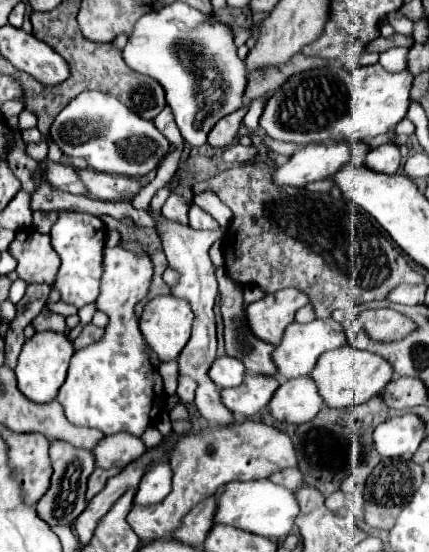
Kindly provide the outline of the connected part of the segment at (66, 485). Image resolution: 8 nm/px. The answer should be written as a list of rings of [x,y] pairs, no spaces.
[[[61,440],[51,442],[49,456],[51,456],[51,464],[53,464],[51,486],[45,492],[45,496],[37,502],[37,514],[49,526],[59,526],[59,524],[69,526],[87,506],[87,498],[85,498],[87,478],[95,470],[95,460],[93,460],[93,454],[89,450],[75,448],[75,446],[67,444],[67,442],[61,442]]]

